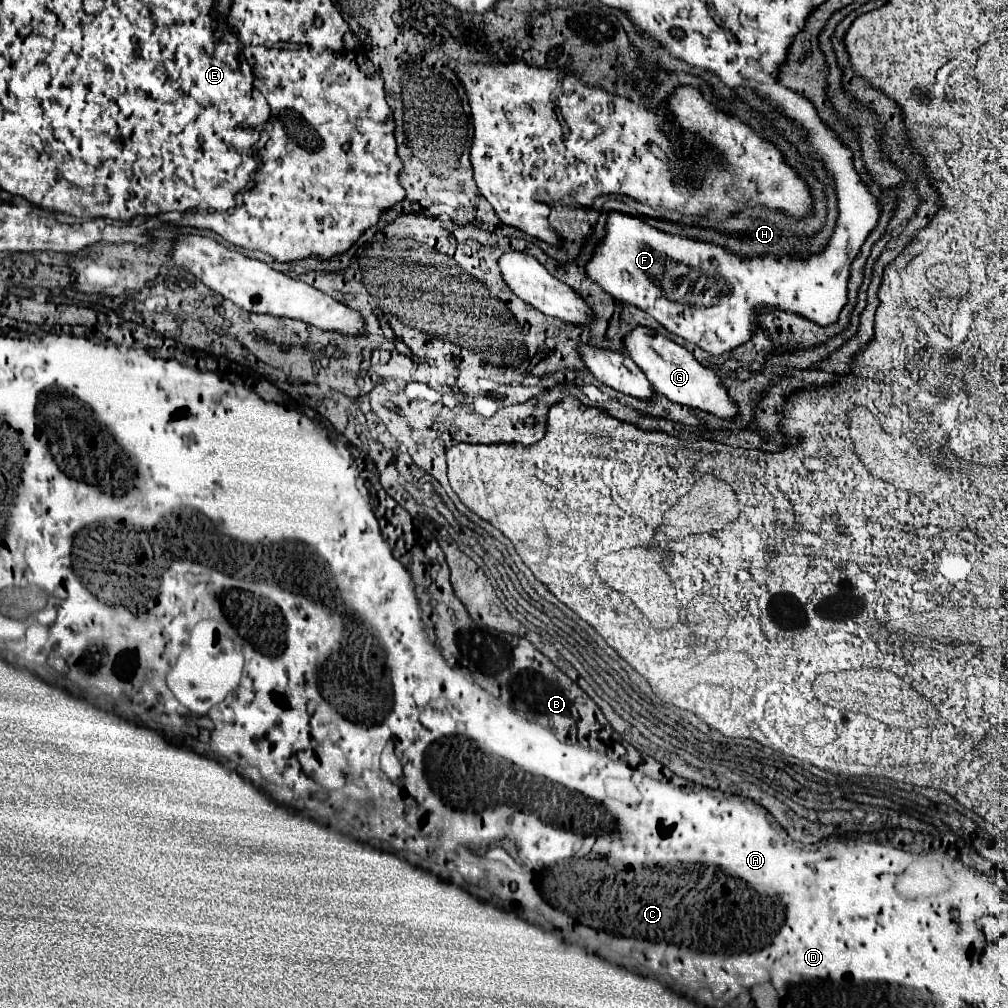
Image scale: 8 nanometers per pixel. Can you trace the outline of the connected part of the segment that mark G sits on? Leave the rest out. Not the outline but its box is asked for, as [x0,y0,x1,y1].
[625,327,739,419]

